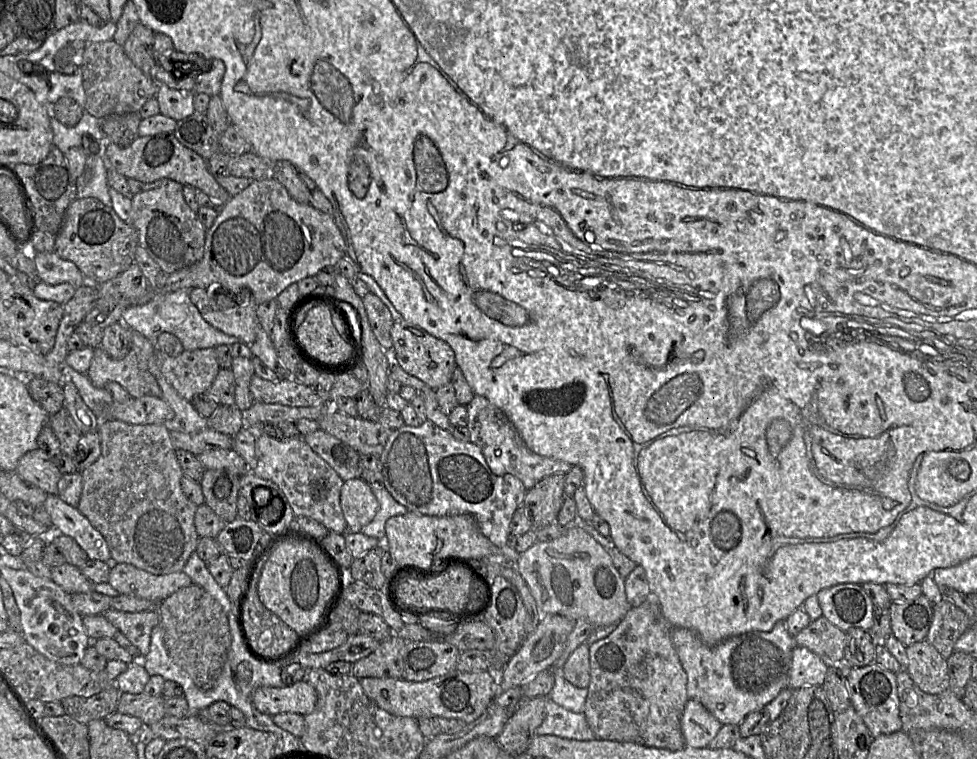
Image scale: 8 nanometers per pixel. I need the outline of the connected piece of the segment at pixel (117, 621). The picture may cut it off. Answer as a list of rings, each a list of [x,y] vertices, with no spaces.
[[[157,608],[142,612],[109,609],[102,614],[137,648],[141,661],[149,652],[152,630],[160,621]]]

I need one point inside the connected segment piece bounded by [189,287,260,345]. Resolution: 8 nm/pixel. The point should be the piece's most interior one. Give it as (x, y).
(240, 321)

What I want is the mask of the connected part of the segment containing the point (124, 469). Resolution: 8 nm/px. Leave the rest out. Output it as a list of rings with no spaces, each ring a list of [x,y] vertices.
[[[107,417],[102,419],[97,432],[101,454],[81,472],[82,492],[77,509],[103,535],[112,563],[128,563],[155,575],[182,571],[200,539],[194,524],[198,506],[182,491],[181,479],[184,474],[167,424],[137,425]]]

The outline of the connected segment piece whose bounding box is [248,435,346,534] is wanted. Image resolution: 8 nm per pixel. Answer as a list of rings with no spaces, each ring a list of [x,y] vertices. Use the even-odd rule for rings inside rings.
[[[261,435],[256,439],[256,451],[256,465],[248,470],[276,484],[295,517],[312,518],[325,526],[329,532],[346,534],[346,522],[340,507],[340,490],[344,481],[310,448],[303,437],[279,439]]]

